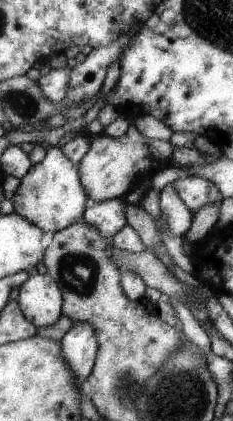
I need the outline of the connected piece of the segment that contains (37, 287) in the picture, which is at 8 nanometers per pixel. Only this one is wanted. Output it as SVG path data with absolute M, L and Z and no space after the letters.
M47 273L29 275L18 288L16 302L25 319L39 329L50 326L62 314L61 292Z

